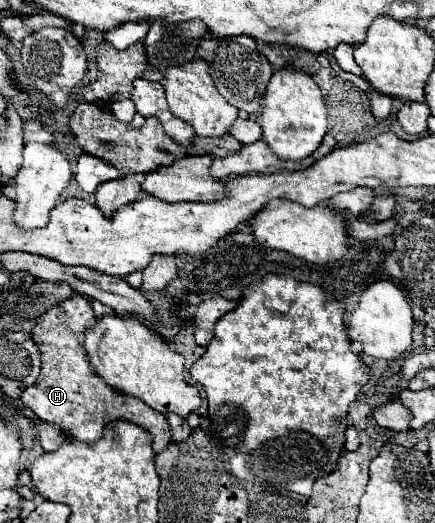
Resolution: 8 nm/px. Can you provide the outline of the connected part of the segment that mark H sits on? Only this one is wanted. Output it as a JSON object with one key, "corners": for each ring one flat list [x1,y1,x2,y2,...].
{"corners":[[73,295,57,305,53,305,49,311,45,311,41,317,37,317,35,327,31,331,39,351,41,351,41,373,35,381,35,385,27,387,21,395,21,403,29,407,41,421,55,423,67,437,75,437,79,441,97,441,103,435,103,427,115,419,131,421,143,429,147,429,153,435,153,451,159,453,171,443,169,423,163,413,153,411,141,399,131,395,121,395,113,391,97,373,93,371,87,351,83,347,85,341,85,329,95,323,95,313,91,309,91,303,83,295]]}

